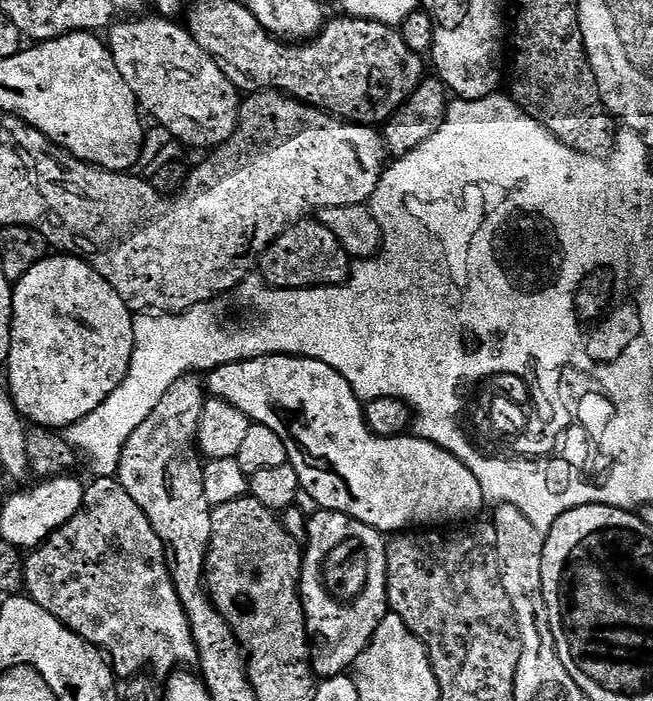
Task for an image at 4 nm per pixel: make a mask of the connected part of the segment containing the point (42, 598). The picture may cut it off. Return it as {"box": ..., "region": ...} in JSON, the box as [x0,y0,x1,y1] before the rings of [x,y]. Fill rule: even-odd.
{"box":[24,476,200,682],"region":[[[101,476],[91,482],[93,484],[89,483],[84,489],[84,501],[78,510],[78,514],[74,514],[72,521],[52,533],[52,537],[44,541],[40,547],[33,548],[27,553],[24,561],[24,592],[28,599],[33,600],[38,606],[42,606],[42,610],[54,614],[54,618],[58,618],[58,622],[66,625],[71,632],[78,634],[83,640],[100,649],[110,661],[113,673],[121,681],[127,682],[132,677],[147,672],[155,674],[157,677],[161,676],[160,678],[167,678],[185,666],[199,665],[200,655],[192,633],[190,618],[178,598],[178,590],[174,588],[172,575],[168,569],[168,560],[164,557],[164,544],[158,538],[154,526],[150,526],[150,518],[146,518],[142,506],[138,506],[138,502],[134,502],[134,498],[130,498],[130,494],[126,494],[126,490],[120,485],[119,479]]]}

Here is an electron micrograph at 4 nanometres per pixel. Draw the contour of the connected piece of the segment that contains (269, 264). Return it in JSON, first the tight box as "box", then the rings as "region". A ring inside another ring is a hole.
{"box":[258,218,350,288],"region":[[[305,218],[299,220],[297,224],[290,225],[281,236],[271,244],[258,261],[259,275],[263,276],[273,288],[318,288],[321,286],[339,286],[347,281],[350,275],[350,257],[346,249],[342,246],[342,242],[338,242],[338,238],[334,238],[334,234],[326,226],[320,224],[319,219]]]}

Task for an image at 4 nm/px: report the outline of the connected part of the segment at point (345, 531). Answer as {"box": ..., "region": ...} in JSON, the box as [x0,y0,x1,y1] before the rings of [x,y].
{"box":[301,510,390,678],"region":[[[316,510],[311,513],[308,522],[308,539],[303,545],[303,564],[306,565],[306,570],[310,572],[301,572],[301,574],[312,574],[312,580],[308,582],[308,594],[310,600],[304,603],[305,621],[308,623],[308,639],[311,641],[311,647],[314,651],[311,653],[311,662],[313,673],[317,677],[327,678],[329,676],[339,676],[347,673],[349,669],[356,663],[356,659],[360,657],[360,650],[368,643],[373,632],[378,630],[378,626],[382,622],[382,618],[388,615],[390,609],[388,606],[388,546],[386,543],[385,533],[374,530],[370,526],[366,526],[362,522],[358,522],[354,518],[350,518],[341,512],[326,512]]]}

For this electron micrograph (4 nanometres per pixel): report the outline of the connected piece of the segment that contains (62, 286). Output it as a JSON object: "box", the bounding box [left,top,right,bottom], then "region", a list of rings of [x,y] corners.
{"box":[6,255,134,430],"region":[[[49,255],[45,260],[33,266],[22,279],[15,281],[12,290],[12,345],[6,365],[6,371],[8,371],[6,383],[24,420],[42,428],[63,430],[71,424],[85,420],[91,412],[98,410],[98,406],[102,406],[102,402],[106,402],[106,398],[110,398],[110,394],[114,394],[114,390],[124,381],[128,373],[130,358],[134,350],[133,319],[134,313],[128,309],[126,302],[122,302],[122,298],[118,298],[118,290],[114,290],[114,286],[110,286],[110,282],[106,282],[106,278],[102,278],[102,274],[98,274],[98,270],[91,268],[79,256]]]}

